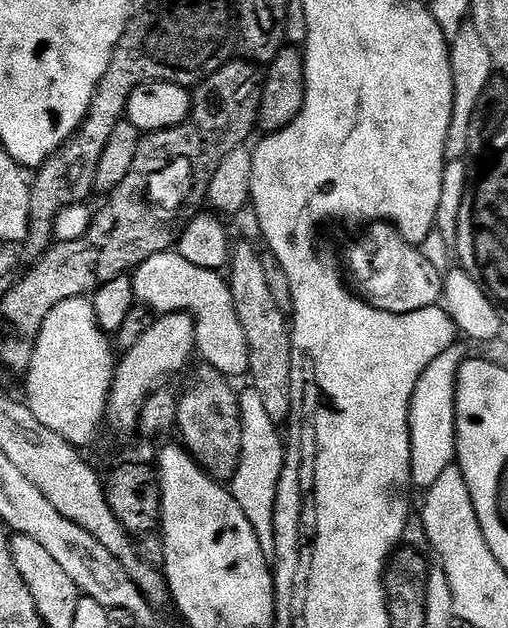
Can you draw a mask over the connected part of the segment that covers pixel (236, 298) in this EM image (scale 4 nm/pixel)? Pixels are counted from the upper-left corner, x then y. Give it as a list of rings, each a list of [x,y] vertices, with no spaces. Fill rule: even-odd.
[[[249,243],[234,247],[229,263],[229,281],[233,292],[233,304],[245,328],[245,340],[249,340],[250,385],[261,395],[264,407],[277,424],[291,417],[293,408],[293,348],[288,315],[273,300],[265,276],[263,254],[255,251]]]

